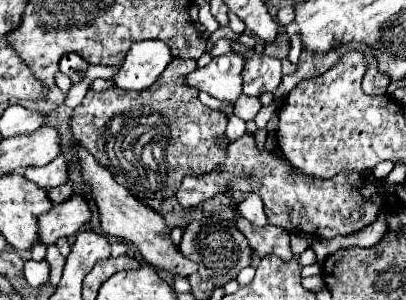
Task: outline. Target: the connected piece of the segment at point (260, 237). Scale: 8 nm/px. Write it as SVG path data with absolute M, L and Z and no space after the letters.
M241 215L235 219L235 225L249 239L251 249L259 257L263 257L267 253L275 253L283 261L293 259L293 251L291 251L291 245L289 245L289 233L285 229L279 229L279 227L273 227L273 225L259 229L259 227L251 225L247 219L243 219Z

